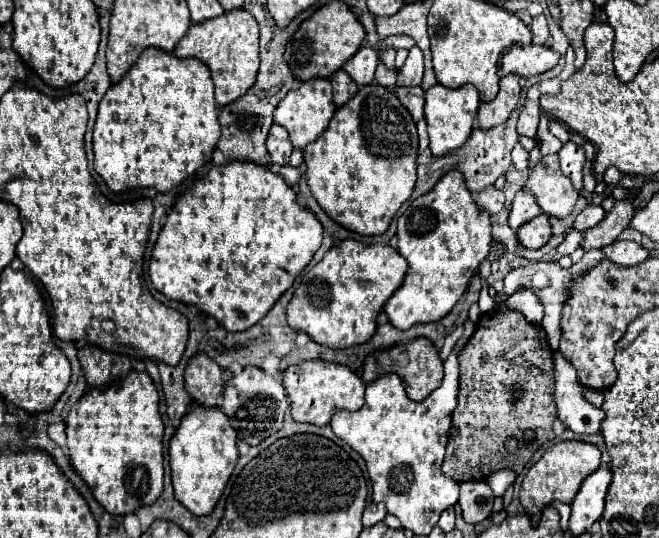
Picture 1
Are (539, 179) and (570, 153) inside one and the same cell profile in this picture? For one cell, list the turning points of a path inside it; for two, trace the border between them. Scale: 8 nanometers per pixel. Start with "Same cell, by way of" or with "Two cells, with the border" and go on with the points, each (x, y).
Two cells, with the border (557, 154), (558, 164), (560, 165), (561, 171), (571, 180), (571, 183), (573, 183), (575, 189), (578, 190)

